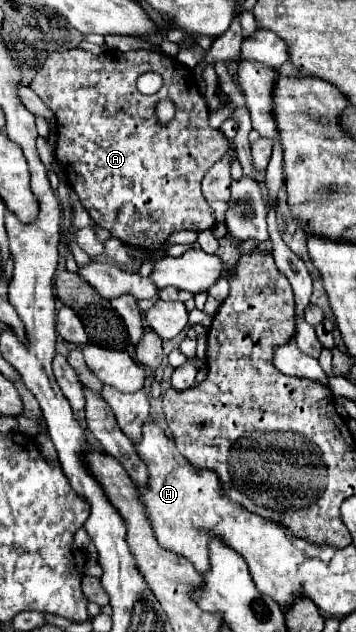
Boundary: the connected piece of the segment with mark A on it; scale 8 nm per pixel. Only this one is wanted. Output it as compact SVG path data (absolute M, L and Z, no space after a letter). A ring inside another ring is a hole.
M68 49L68 51L52 51L44 65L38 69L36 77L32 79L30 87L34 89L34 93L54 111L56 115L56 133L58 133L58 145L54 149L56 153L56 159L58 159L58 165L66 177L66 183L70 185L70 189L74 189L74 193L78 195L82 207L90 213L90 217L94 219L94 223L98 223L100 227L108 229L110 235L118 241L122 241L124 245L134 245L134 247L140 247L140 249L154 249L156 245L164 243L172 233L178 233L178 231L204 231L204 229L212 229L214 227L214 217L212 217L212 211L210 207L206 205L204 197L202 197L202 191L200 191L200 181L204 177L204 173L218 161L222 159L222 155L228 151L228 147L234 147L230 141L224 139L224 135L216 129L210 129L208 125L208 105L204 101L204 97L198 93L198 83L196 83L196 77L192 73L192 69L186 69L182 67L182 63L178 63L176 59L170 59L166 57L164 53L154 53L154 51L146 51L146 49L138 49L138 51L114 51L114 49L108 49L106 53L102 55L92 55L90 51L82 51L82 49ZM146 71L154 71L154 73L160 73L162 79L164 79L164 85L158 93L154 95L142 95L138 89L136 89L136 79L146 73ZM162 97L168 97L176 103L176 115L174 119L168 123L168 125L158 125L156 121L156 115L154 115L154 107L156 103L162 99Z

